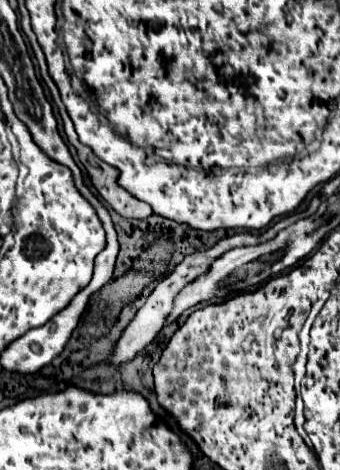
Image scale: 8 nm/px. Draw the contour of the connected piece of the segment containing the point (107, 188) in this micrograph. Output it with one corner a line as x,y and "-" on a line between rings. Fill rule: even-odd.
52,79
44,81
50,89
50,95
54,99
54,103
58,105
58,111
60,111
60,117
62,117
62,123
64,123
64,133
70,141
70,145
76,147
76,153
78,153
78,159
80,163
84,165
92,185
96,187
100,199
110,205
118,215
126,217
126,219
146,219
152,215
152,209
146,205
146,203
140,203
138,199
132,199
132,195
128,195
128,191
124,191
122,187
118,187
116,183
116,169
114,167
108,167
106,163
100,163
100,159
96,159
92,155
92,149
90,147
84,147
80,141
78,141
78,135
74,131
74,125
64,109
64,103
58,95
58,89
54,85

